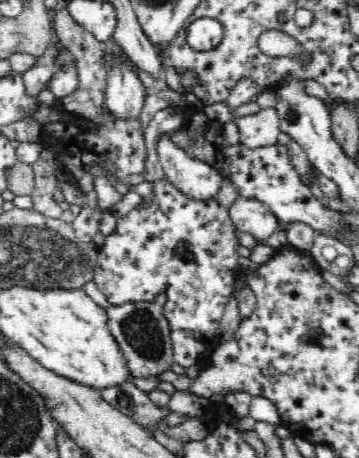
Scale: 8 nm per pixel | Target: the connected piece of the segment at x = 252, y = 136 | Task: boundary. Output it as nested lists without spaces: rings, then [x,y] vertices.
[[[262,109],[236,121],[242,133],[242,144],[250,149],[278,144],[281,130],[280,119],[275,109]]]

